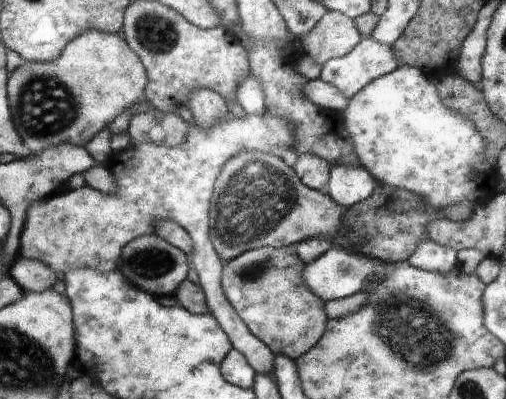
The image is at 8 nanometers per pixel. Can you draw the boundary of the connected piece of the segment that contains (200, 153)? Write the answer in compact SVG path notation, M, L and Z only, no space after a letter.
M267 109L261 115L245 112L241 118L229 111L222 122L206 130L197 124L189 125L185 143L179 147L143 142L118 152L112 151L111 162L106 164L106 169L117 182L113 193L108 194L85 184L74 190L64 187L33 202L28 207L20 235L19 255L28 260L42 261L55 273L93 268L106 274L119 269L122 249L127 243L139 236L155 233L158 221L174 221L191 238L195 251L191 254L192 267L197 271L198 285L206 294L210 314L226 330L235 350L244 355L256 373L273 376L274 353L248 330L224 294L220 280L222 259L210 240L211 193L223 163L243 150L281 157L286 149L292 149L296 133L287 120L267 112Z

